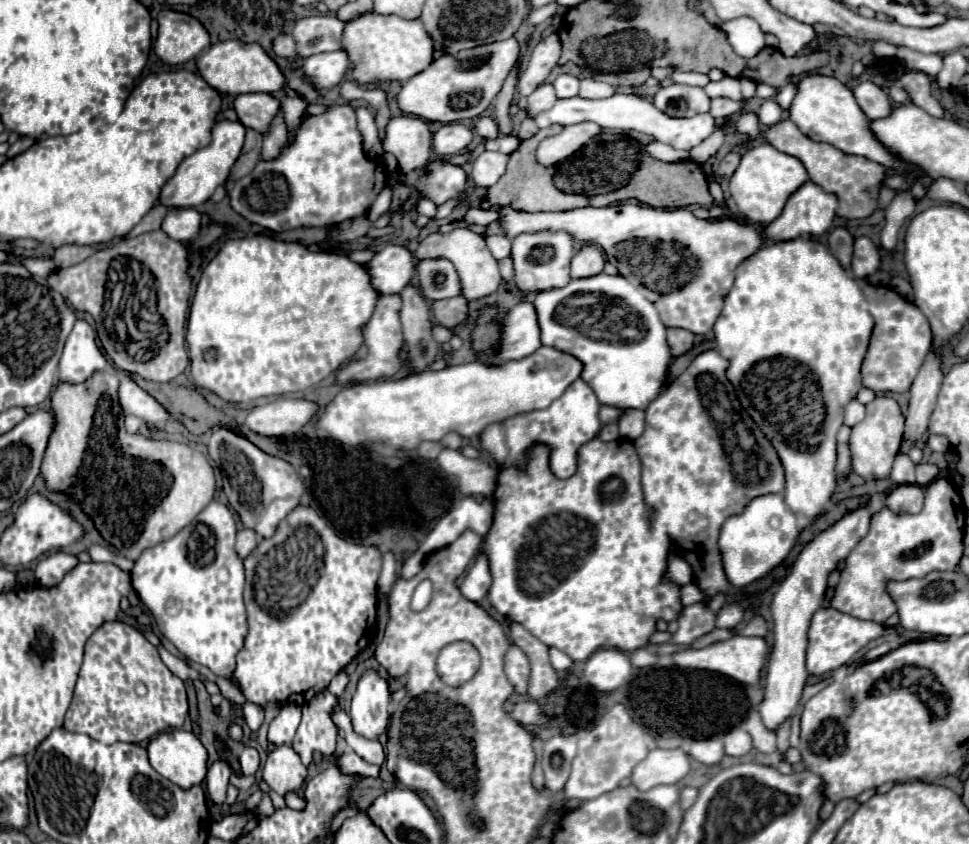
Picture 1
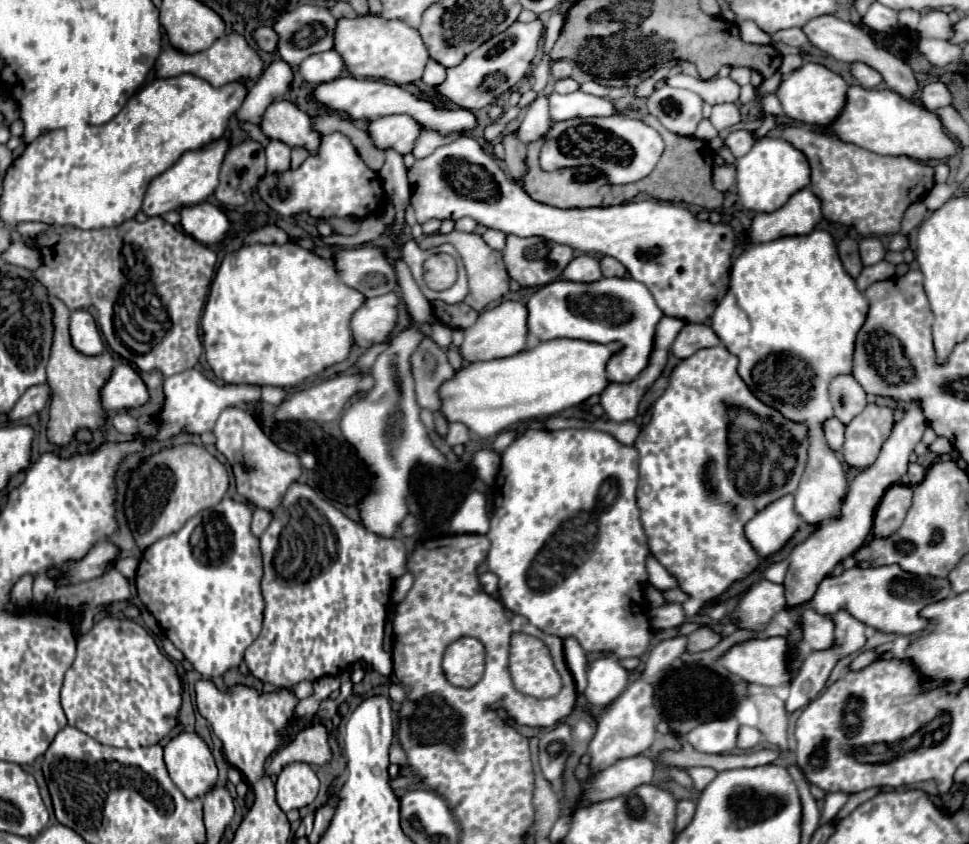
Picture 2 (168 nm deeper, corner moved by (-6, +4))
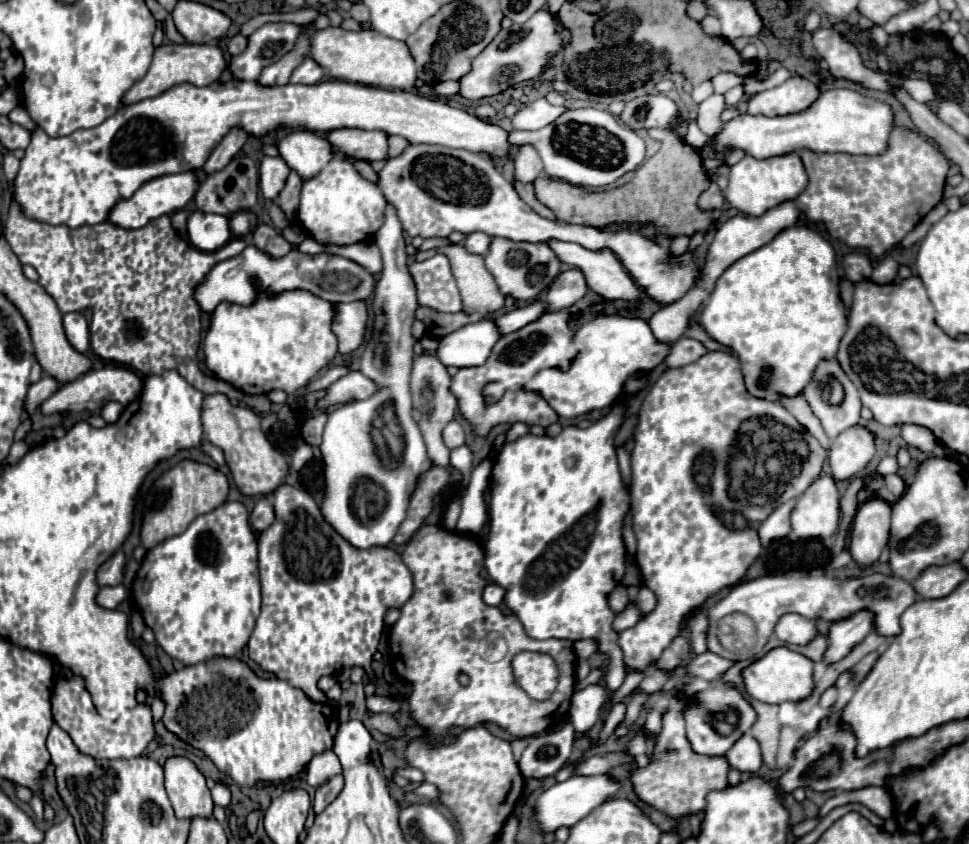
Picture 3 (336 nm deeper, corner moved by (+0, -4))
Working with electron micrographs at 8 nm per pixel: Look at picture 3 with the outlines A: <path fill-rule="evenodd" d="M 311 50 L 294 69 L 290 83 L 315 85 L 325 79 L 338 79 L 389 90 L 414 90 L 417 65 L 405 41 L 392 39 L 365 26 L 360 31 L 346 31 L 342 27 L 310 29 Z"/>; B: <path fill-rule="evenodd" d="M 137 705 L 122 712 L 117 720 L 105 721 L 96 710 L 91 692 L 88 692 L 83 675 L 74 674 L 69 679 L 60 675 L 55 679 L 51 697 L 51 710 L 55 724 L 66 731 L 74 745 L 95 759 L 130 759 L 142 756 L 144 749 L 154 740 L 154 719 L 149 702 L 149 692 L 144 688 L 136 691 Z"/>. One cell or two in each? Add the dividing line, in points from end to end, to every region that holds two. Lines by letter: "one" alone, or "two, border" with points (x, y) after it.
A: two, border (309, 56), (319, 64), (327, 77)
B: one

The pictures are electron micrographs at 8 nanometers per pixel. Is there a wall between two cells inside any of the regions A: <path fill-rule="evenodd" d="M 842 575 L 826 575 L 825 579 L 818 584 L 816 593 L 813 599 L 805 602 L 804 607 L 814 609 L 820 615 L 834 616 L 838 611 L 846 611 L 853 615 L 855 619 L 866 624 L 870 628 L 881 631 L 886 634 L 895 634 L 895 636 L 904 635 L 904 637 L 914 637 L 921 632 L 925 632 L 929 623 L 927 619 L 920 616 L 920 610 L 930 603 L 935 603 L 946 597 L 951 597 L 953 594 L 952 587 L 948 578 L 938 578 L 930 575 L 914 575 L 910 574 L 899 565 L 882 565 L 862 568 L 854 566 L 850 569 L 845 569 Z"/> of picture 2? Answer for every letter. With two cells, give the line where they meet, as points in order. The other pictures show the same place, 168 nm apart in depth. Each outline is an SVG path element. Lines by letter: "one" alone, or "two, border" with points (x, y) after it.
A: one

